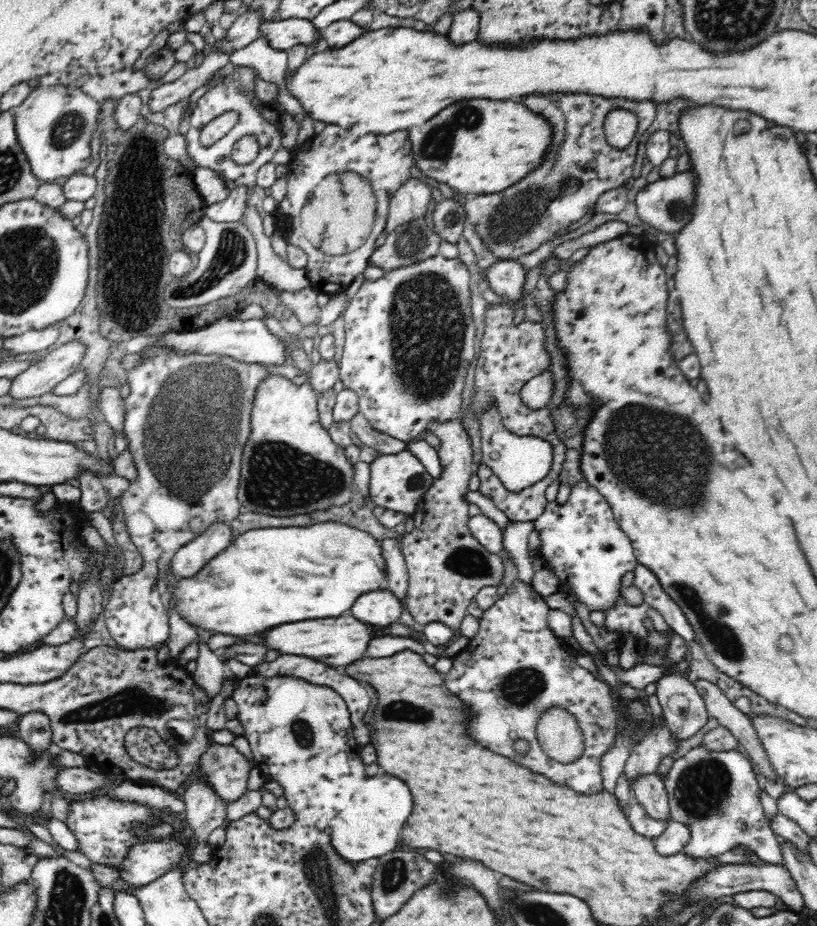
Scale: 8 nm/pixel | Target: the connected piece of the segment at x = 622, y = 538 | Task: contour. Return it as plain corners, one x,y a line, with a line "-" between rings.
581,481
570,490
565,504
550,502
544,513
534,521
539,532
541,554
560,581
560,591
576,594
591,610
602,611
615,602
621,589
621,579
638,564
631,540
622,532
616,518
596,488

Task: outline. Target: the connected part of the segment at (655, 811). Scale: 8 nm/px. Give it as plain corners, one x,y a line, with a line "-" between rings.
649,774
636,779
631,784
634,796
654,821
668,824
671,818
669,798
663,779
657,774

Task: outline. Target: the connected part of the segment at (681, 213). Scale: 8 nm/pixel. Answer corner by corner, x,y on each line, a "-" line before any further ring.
690,171
676,173
670,177
660,178
640,188
636,197
636,212
639,218
662,232
672,233
680,230
692,218
692,202
694,202
694,175

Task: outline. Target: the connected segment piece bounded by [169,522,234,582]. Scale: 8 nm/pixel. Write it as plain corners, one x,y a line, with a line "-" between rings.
216,522
210,525
192,542
182,545
172,556
169,563
172,575
177,582
194,578
206,562
210,562
216,554
220,554
233,541
230,525

